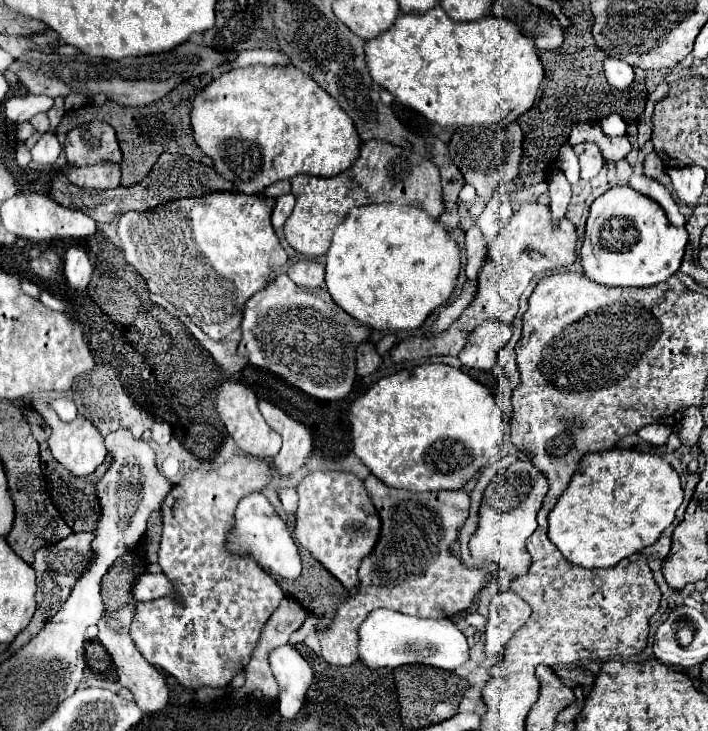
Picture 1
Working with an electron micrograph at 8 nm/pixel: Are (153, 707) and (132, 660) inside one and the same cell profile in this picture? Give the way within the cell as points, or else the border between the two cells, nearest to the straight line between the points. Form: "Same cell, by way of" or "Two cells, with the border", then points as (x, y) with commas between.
Same cell, by way of (148, 704)

